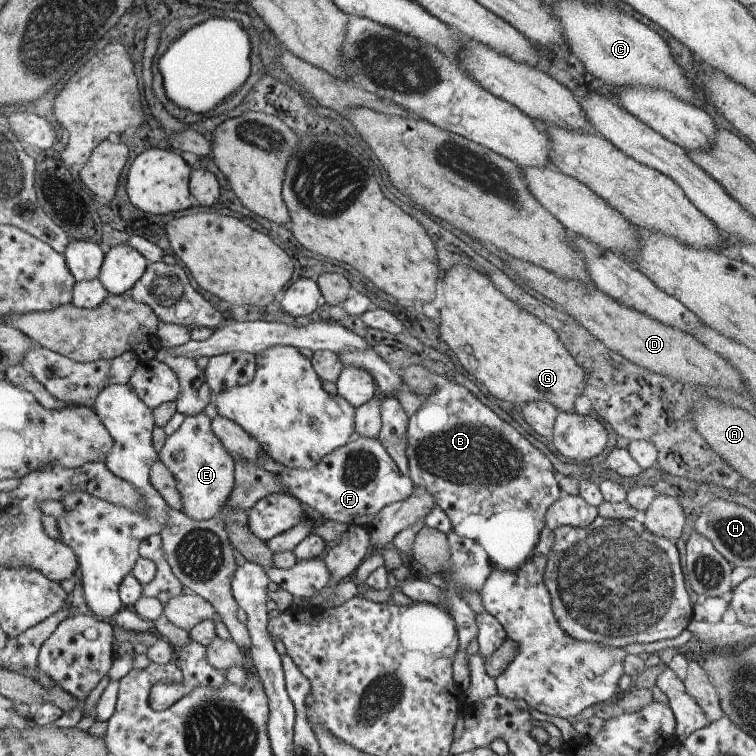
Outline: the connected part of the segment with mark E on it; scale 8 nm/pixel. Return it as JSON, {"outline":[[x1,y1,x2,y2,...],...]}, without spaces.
{"outline":[[203,412,186,417,180,428,167,438,159,456,176,479,176,489,182,499,181,512,194,521,216,517,233,492,235,462,214,435,211,420]]}

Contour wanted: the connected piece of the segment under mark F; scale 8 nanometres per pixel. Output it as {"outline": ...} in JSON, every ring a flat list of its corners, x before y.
{"outline":[[358,437,347,446,324,456,317,466,310,469,290,469,282,472,275,480,286,488,300,503,316,510,326,521,357,525,367,528,378,512,386,506,406,501,416,488,407,475,399,472,395,460,377,439]]}

